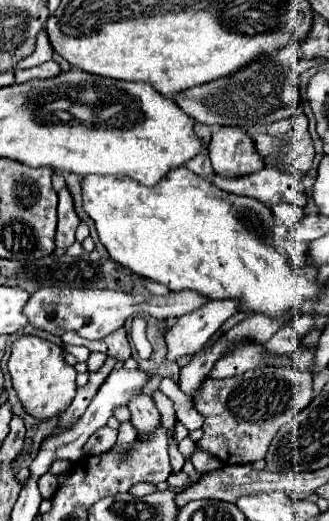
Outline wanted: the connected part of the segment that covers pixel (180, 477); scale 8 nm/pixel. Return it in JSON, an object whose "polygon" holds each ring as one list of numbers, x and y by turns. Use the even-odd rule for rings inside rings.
{"polygon":[[183,471,172,472,172,474,168,477,167,482,170,487,183,489,194,484,194,482,187,483,187,475]]}

